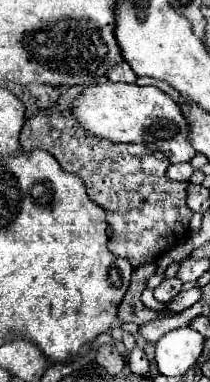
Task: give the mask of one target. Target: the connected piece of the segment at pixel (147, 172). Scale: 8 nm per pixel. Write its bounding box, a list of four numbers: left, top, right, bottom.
[20,109,192,267]

